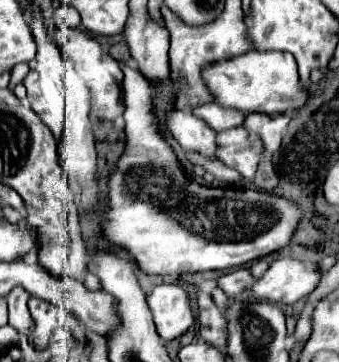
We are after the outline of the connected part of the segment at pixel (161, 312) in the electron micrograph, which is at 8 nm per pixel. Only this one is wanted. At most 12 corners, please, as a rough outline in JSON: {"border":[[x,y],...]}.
{"border":[[178,285],[148,295],[158,335],[172,341],[194,323],[188,295]]}

